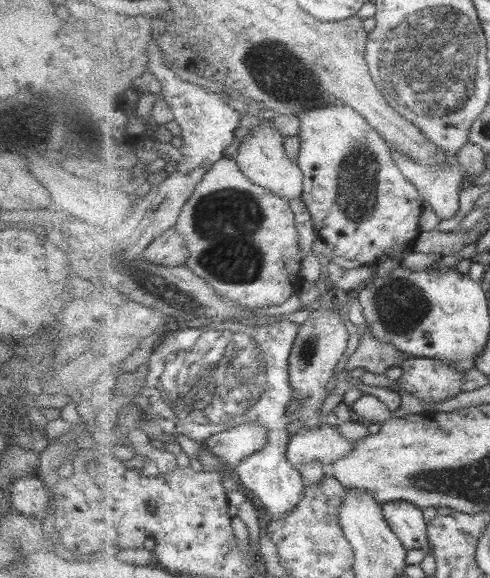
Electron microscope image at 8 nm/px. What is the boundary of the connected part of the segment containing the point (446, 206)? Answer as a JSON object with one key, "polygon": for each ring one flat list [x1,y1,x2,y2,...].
{"polygon":[[391,150,403,175,416,185,422,199,430,204,436,215,446,220,455,217,466,179,463,167,457,162,431,169,402,154,402,151]]}

